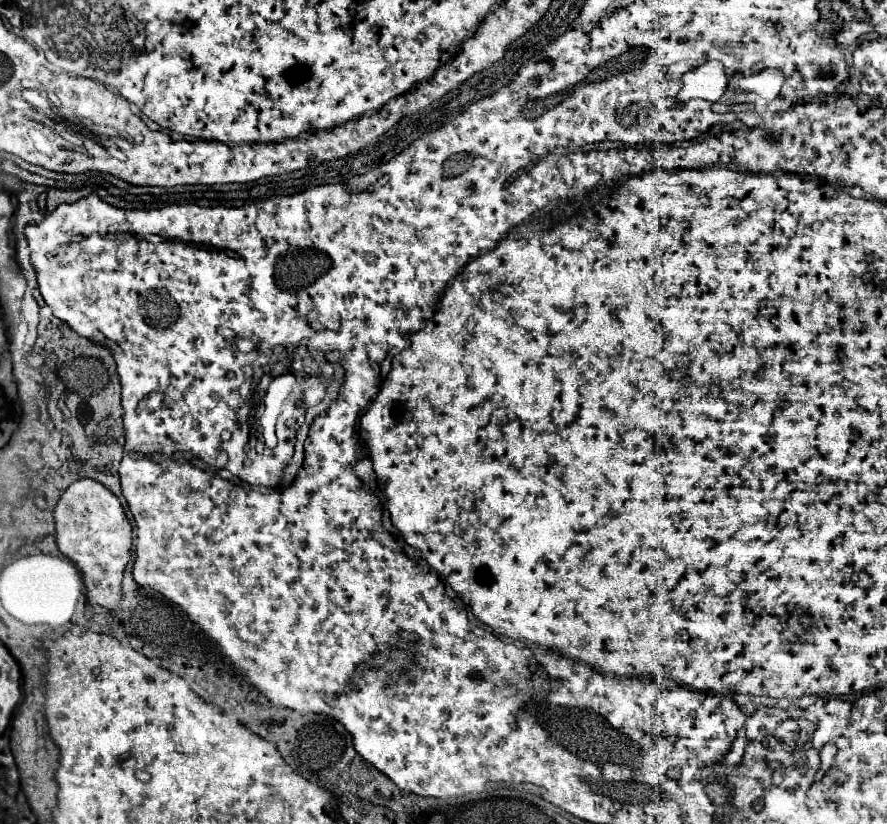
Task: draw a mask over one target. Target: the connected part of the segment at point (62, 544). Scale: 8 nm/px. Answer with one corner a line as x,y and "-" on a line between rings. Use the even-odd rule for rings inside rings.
81,478
61,494
53,510
53,518
59,550
81,570
89,602
107,610
117,610
121,606
121,580
125,566
131,560
133,540
131,524
125,516
119,498
111,494
101,482

